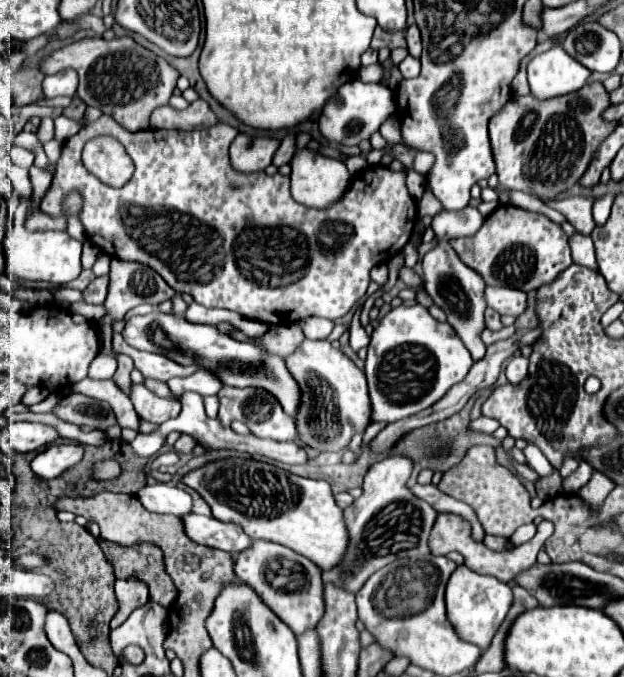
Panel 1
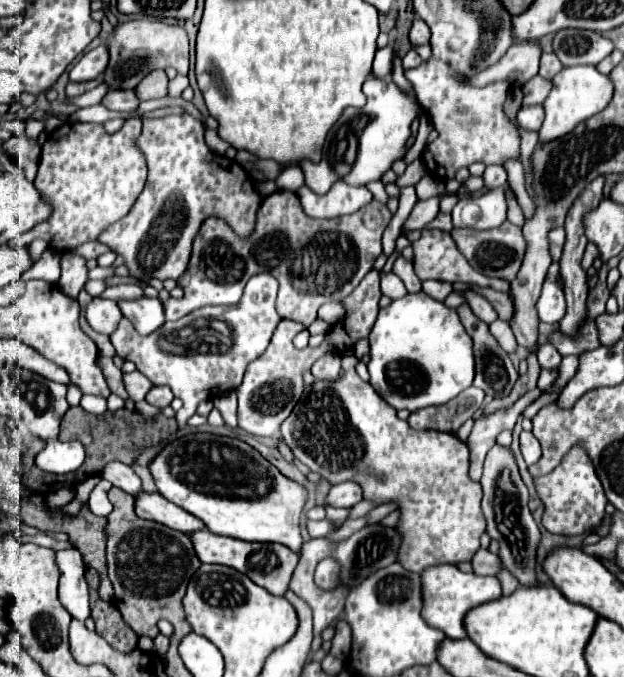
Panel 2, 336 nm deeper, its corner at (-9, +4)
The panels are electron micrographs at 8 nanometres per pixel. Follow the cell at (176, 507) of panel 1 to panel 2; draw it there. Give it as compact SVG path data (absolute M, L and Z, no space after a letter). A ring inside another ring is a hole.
M120 461L108 463L98 475L100 475L102 479L110 481L114 487L124 489L124 491L130 493L130 495L138 495L138 491L142 489L140 477L132 471L130 465L124 465L124 463L120 463Z

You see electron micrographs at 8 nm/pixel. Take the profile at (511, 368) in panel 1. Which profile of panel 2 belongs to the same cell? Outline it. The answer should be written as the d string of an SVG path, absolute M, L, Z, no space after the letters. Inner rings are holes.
M544 343L538 349L538 361L540 361L540 367L556 369L560 365L560 361L562 361L562 355L558 353L558 349L552 343Z

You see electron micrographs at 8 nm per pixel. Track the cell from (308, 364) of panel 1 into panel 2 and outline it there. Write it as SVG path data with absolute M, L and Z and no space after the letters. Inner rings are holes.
M348 371L334 383L316 381L304 389L302 399L282 423L282 437L292 449L294 457L310 471L316 471L330 485L342 481L358 481L364 499L382 505L396 503L400 509L398 533L402 535L402 547L398 551L398 563L408 571L424 571L432 565L470 561L480 547L480 535L486 531L482 515L482 487L468 477L468 447L452 433L442 431L416 431L396 417L396 411L374 391L374 387L358 377L356 371Z

